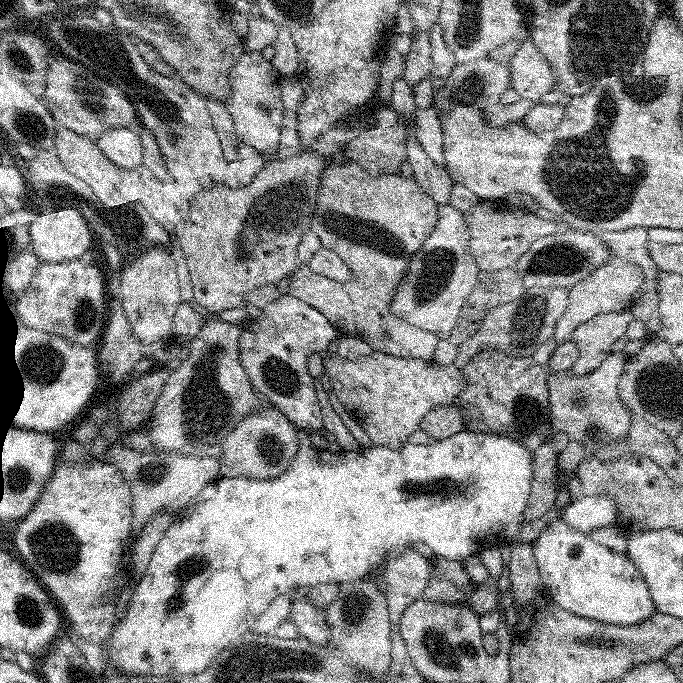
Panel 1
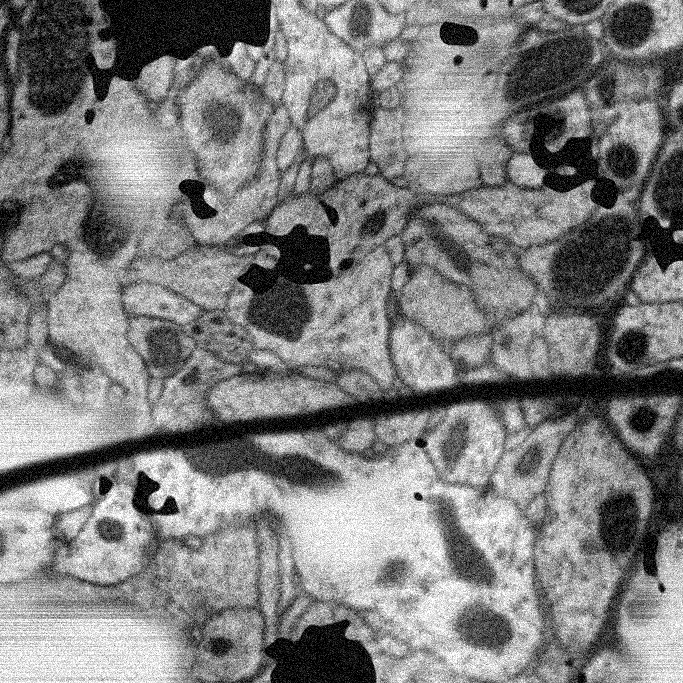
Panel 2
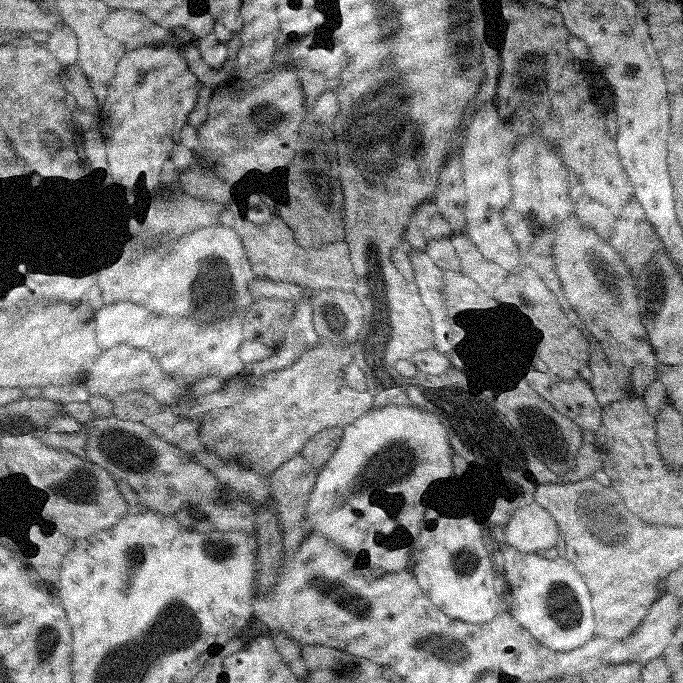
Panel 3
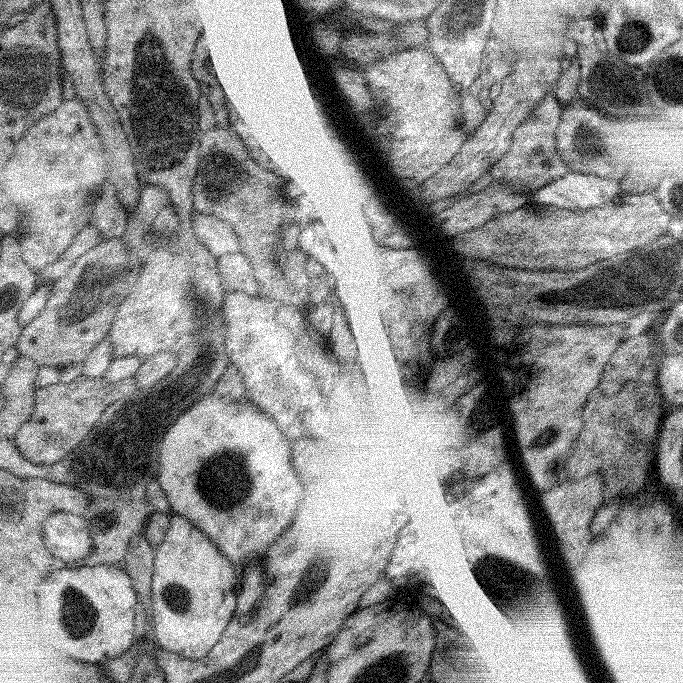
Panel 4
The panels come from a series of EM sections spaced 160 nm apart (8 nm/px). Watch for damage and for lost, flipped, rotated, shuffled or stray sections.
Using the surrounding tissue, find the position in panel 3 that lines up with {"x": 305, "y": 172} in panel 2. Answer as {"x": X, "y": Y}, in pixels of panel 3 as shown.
{"x": 182, "y": 162}

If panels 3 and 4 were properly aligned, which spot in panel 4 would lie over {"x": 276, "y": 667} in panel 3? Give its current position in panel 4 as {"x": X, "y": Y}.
{"x": 354, "y": 646}

